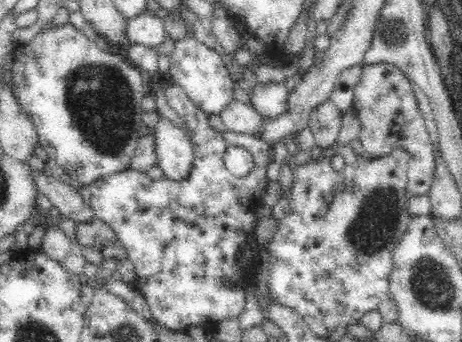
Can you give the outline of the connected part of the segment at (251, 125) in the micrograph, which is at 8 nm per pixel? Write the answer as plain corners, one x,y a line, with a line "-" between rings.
233,100
220,113
227,131
262,137
265,118
249,101

